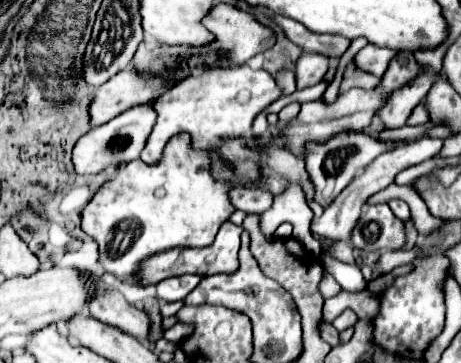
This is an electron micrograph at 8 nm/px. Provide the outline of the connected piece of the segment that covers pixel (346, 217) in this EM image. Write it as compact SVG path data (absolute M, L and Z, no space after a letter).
M424 137L424 139L418 139L418 141L412 141L412 143L404 143L402 147L396 147L380 157L376 157L358 177L354 177L354 181L336 197L336 201L332 201L332 205L326 207L324 215L318 217L318 219L312 219L310 223L310 231L316 233L319 236L324 237L338 237L338 239L350 239L350 233L352 233L352 227L356 225L360 213L362 213L362 207L366 205L368 197L372 197L374 193L386 189L390 183L394 183L394 177L412 167L412 165L418 165L426 159L432 159L438 151L442 149L442 139L430 139L430 137Z

